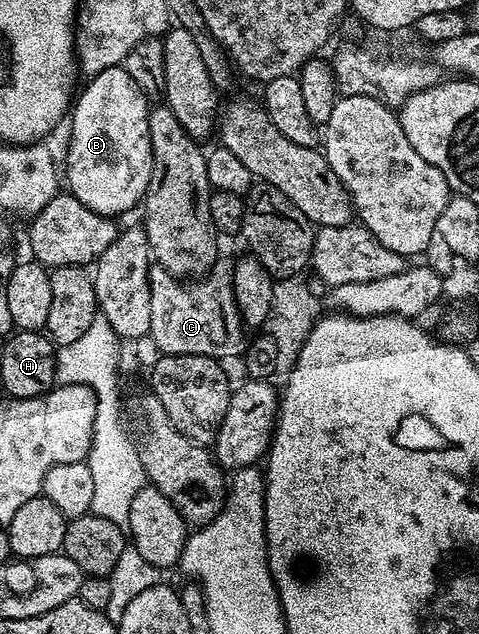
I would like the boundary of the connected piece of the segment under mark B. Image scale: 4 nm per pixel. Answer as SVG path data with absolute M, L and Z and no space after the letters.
M114 65L110 69L100 71L95 77L89 78L85 82L86 90L82 94L77 94L76 100L72 105L72 116L70 121L70 150L66 153L66 173L64 169L64 181L68 184L68 192L76 199L80 199L80 203L84 203L84 207L88 207L94 213L98 213L102 217L109 217L111 219L121 218L121 213L126 213L134 204L141 202L146 195L146 188L150 182L150 176L152 175L152 143L150 142L150 136L148 135L148 115L151 111L151 106L148 102L146 93L137 85L135 79L132 79L131 75L128 75L128 71L123 68L122 65Z

